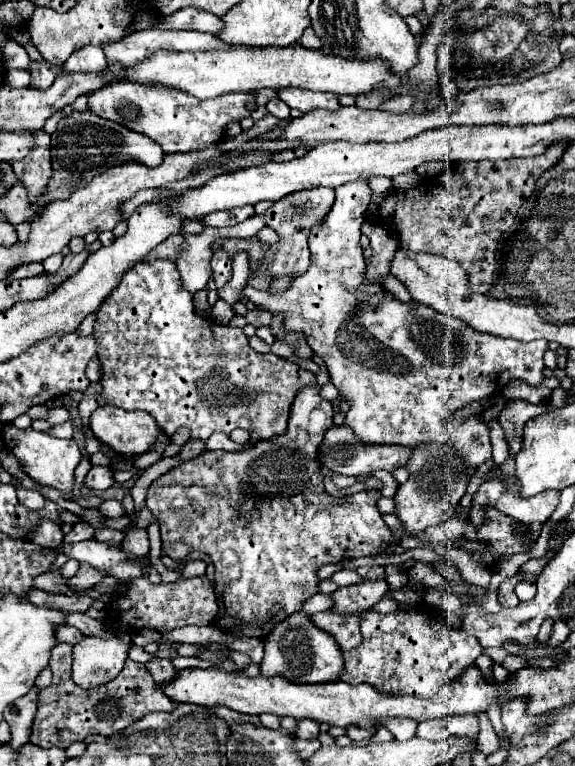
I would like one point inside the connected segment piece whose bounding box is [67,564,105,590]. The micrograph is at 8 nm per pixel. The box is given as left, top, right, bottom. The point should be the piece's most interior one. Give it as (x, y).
(86, 577)

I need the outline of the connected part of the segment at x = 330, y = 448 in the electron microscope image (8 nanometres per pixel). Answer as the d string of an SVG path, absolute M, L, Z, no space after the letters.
M333 426L329 428L329 432L325 434L321 446L319 446L319 460L337 474L345 474L345 476L363 476L369 474L373 470L397 470L399 466L405 466L411 458L411 448L405 446L367 446L361 444L355 434L345 428L345 426Z

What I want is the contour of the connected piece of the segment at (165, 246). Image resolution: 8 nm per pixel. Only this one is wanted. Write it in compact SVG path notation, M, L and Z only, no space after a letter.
M173 234L167 240L163 240L161 244L157 244L141 262L149 262L149 260L157 260L157 258L177 262L177 256L183 252L183 244L185 244L185 238L181 234Z

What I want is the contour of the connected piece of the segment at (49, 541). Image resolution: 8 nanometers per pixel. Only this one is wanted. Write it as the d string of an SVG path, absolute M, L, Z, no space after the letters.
M41 520L37 528L37 536L33 536L33 542L43 548L55 548L55 544L63 542L63 532L59 524L53 524L51 520Z

